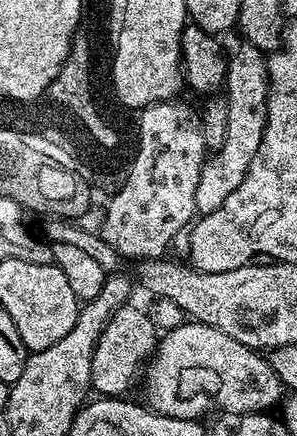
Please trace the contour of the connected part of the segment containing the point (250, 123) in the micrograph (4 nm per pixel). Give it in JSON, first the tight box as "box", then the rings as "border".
{"box":[196,43,268,214],"border":[[[245,43],[235,53],[229,54],[226,62],[226,84],[224,96],[228,105],[228,131],[224,135],[224,145],[217,152],[211,152],[202,164],[200,183],[196,183],[196,210],[199,214],[216,211],[244,183],[244,175],[260,147],[264,135],[266,116],[268,115],[268,79],[267,54],[254,45]]]}

